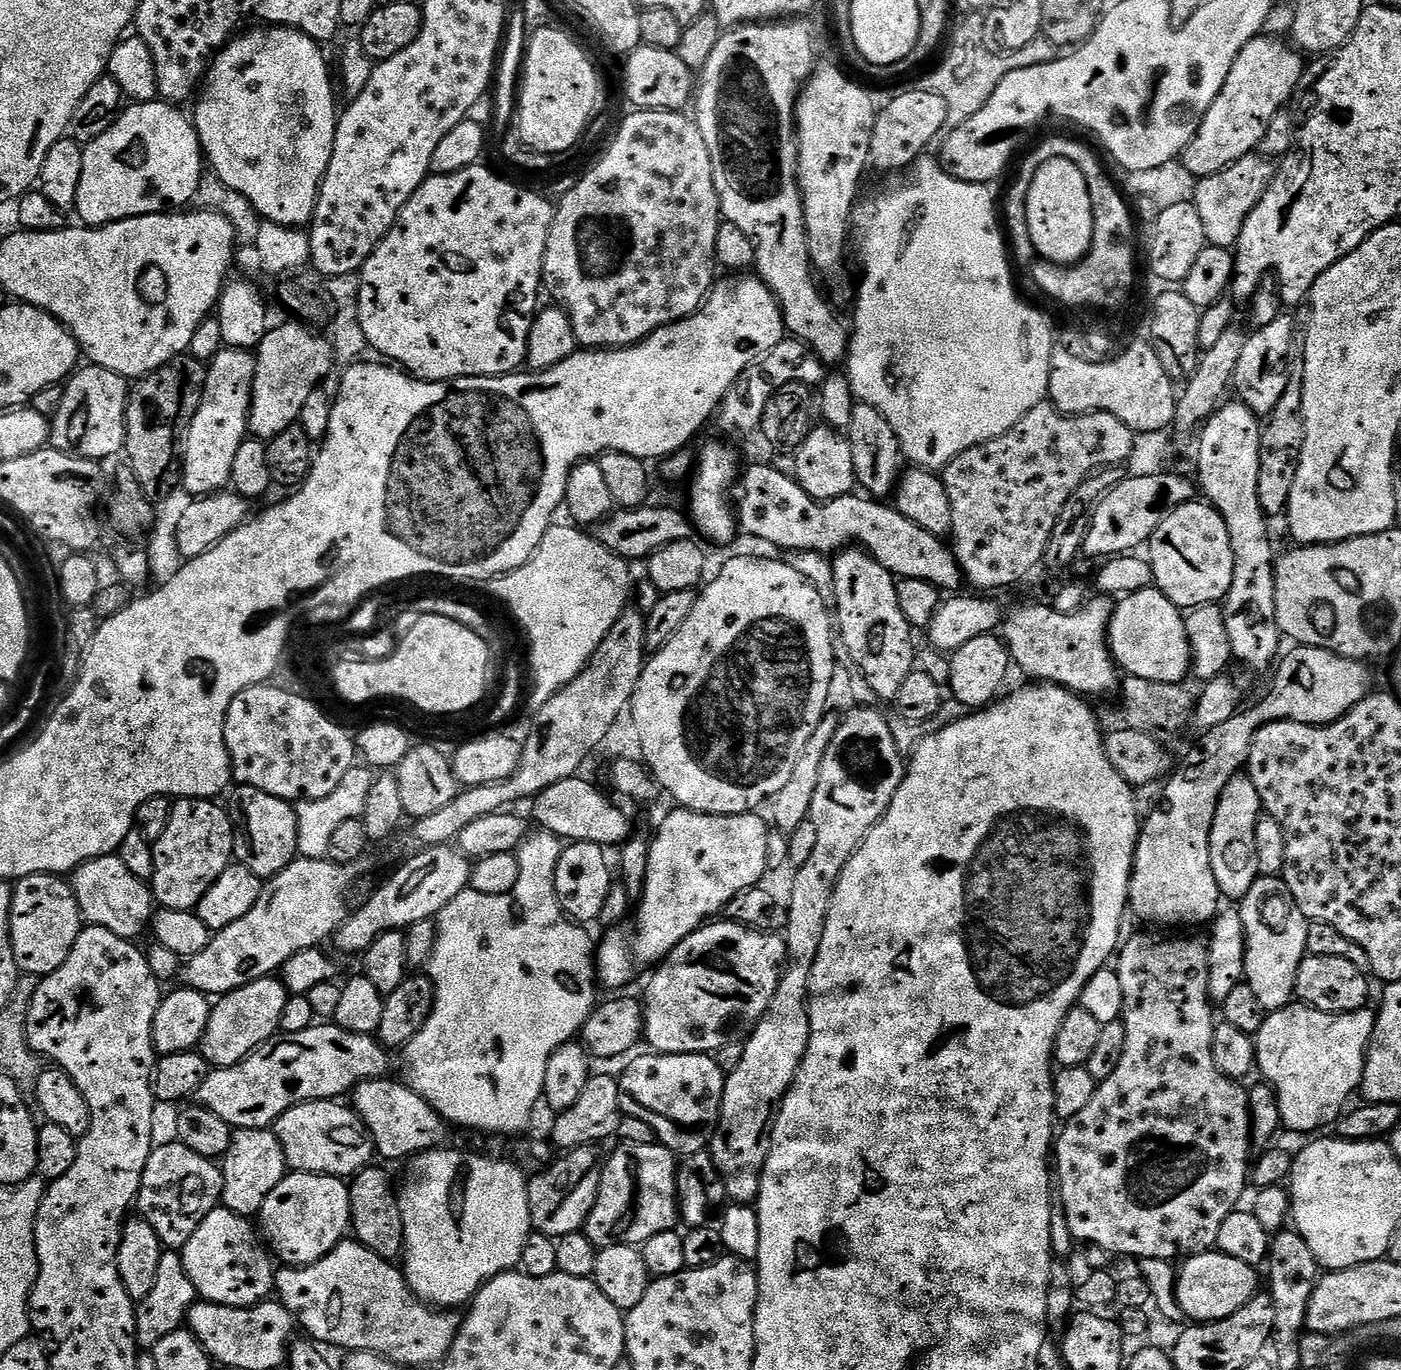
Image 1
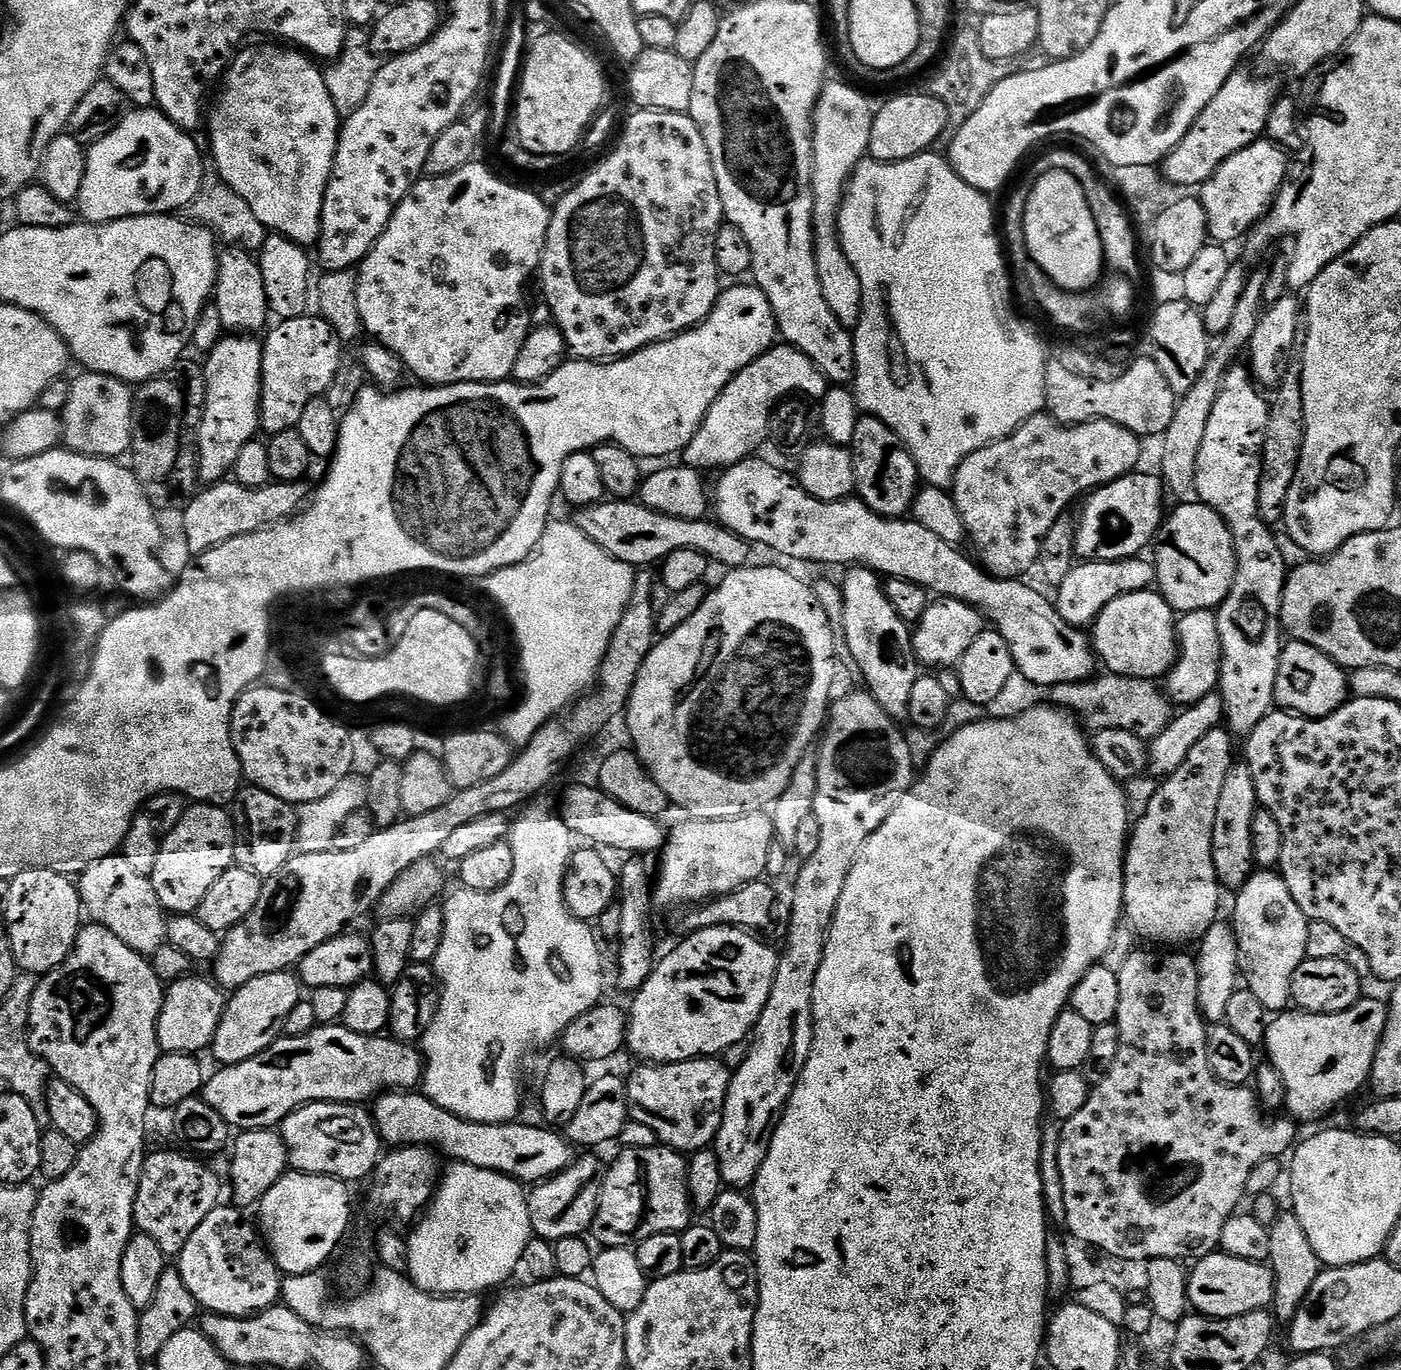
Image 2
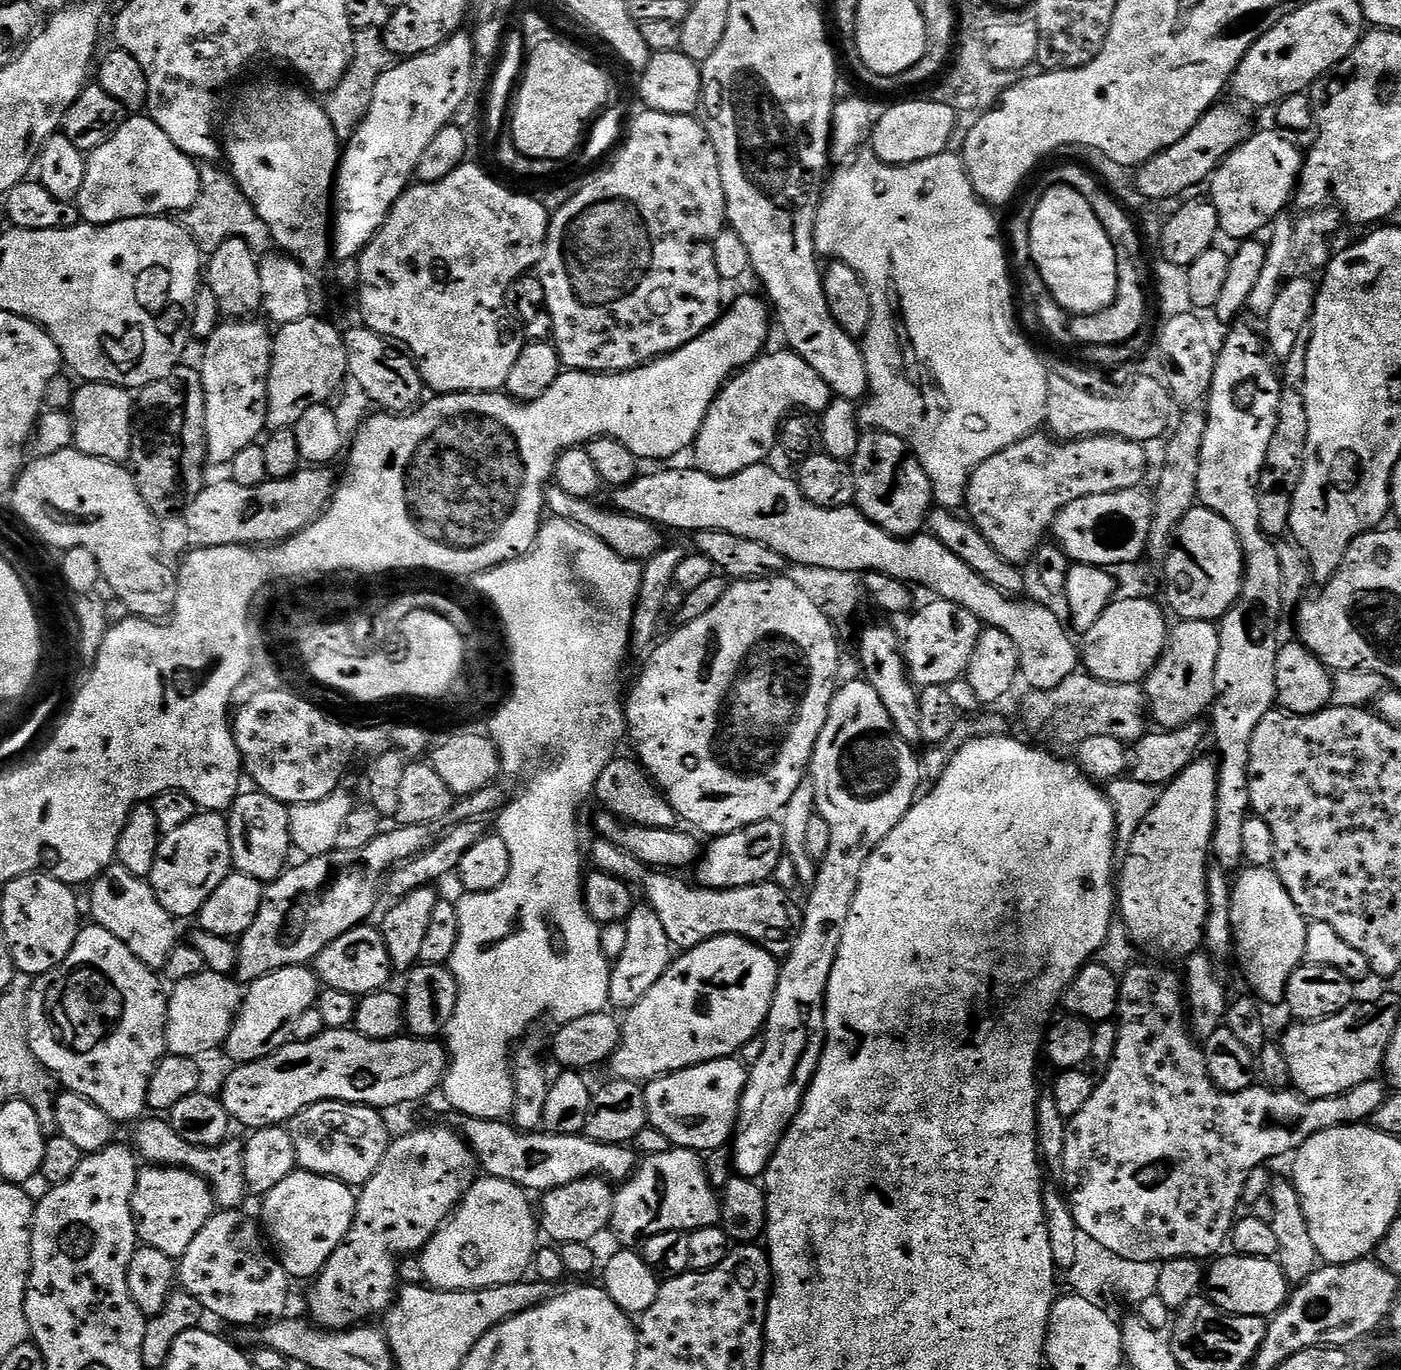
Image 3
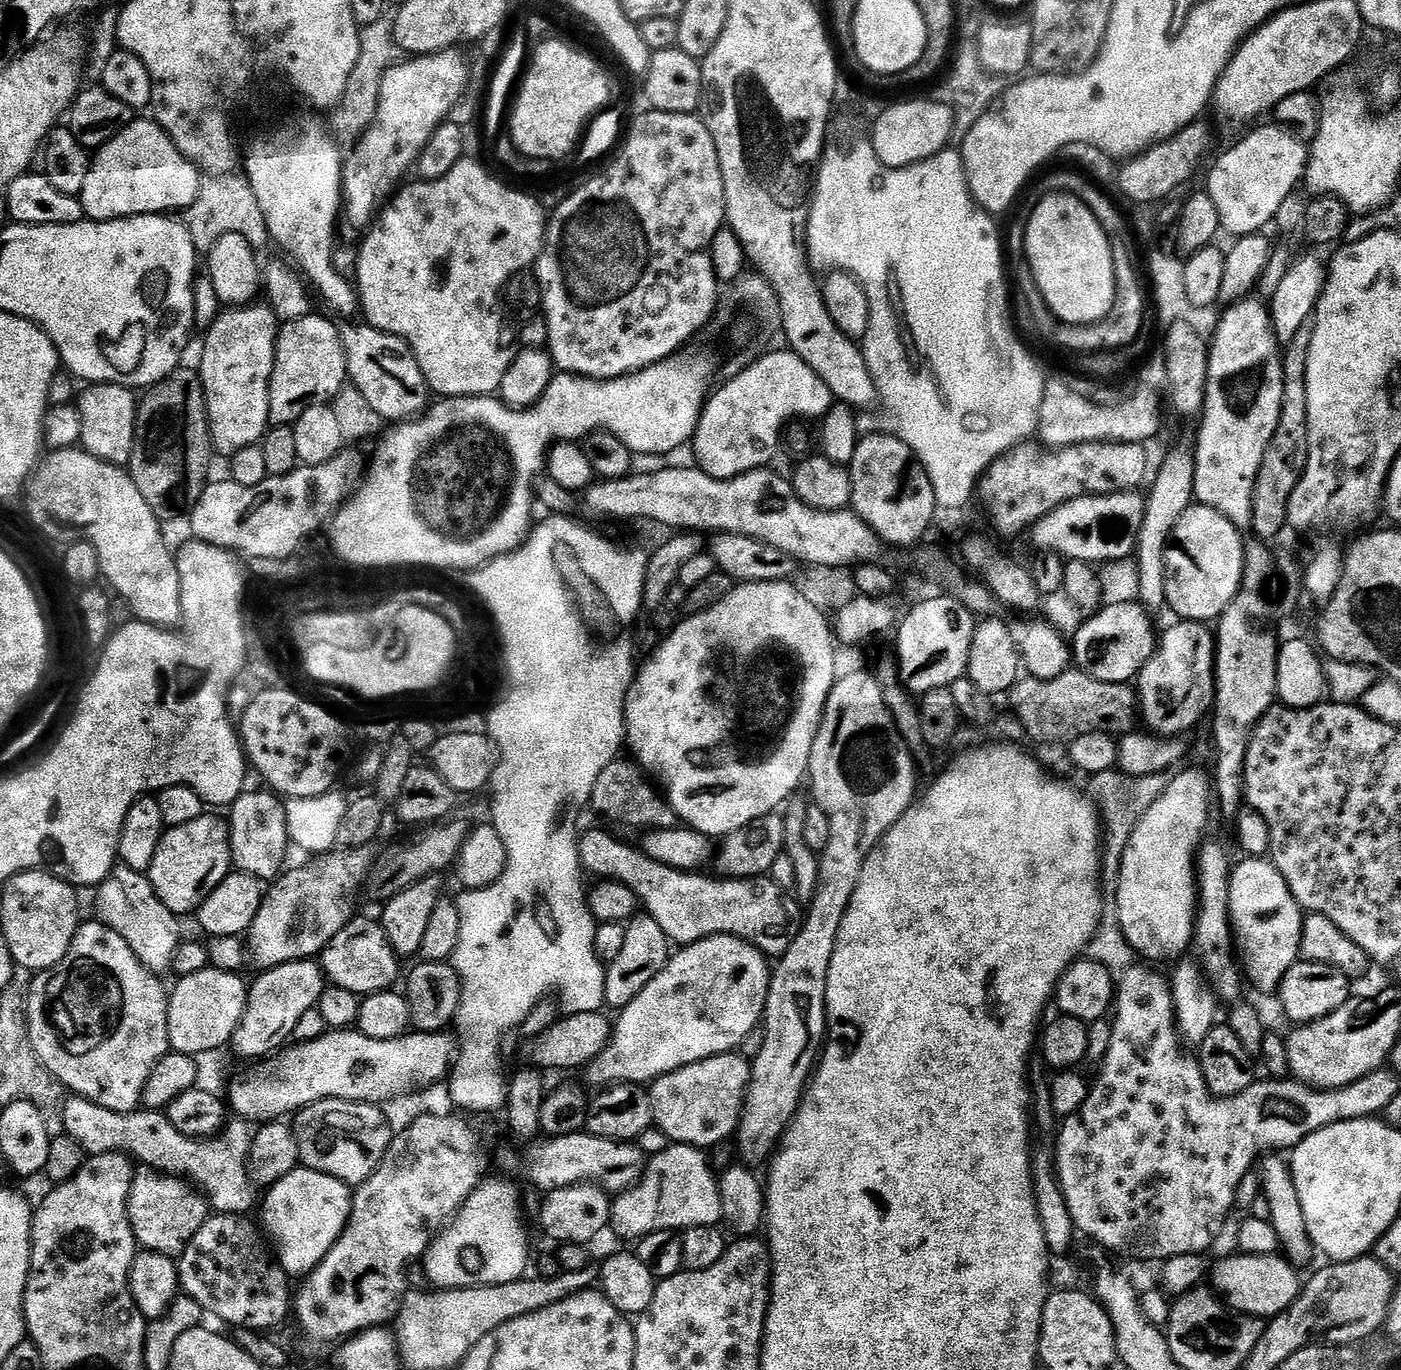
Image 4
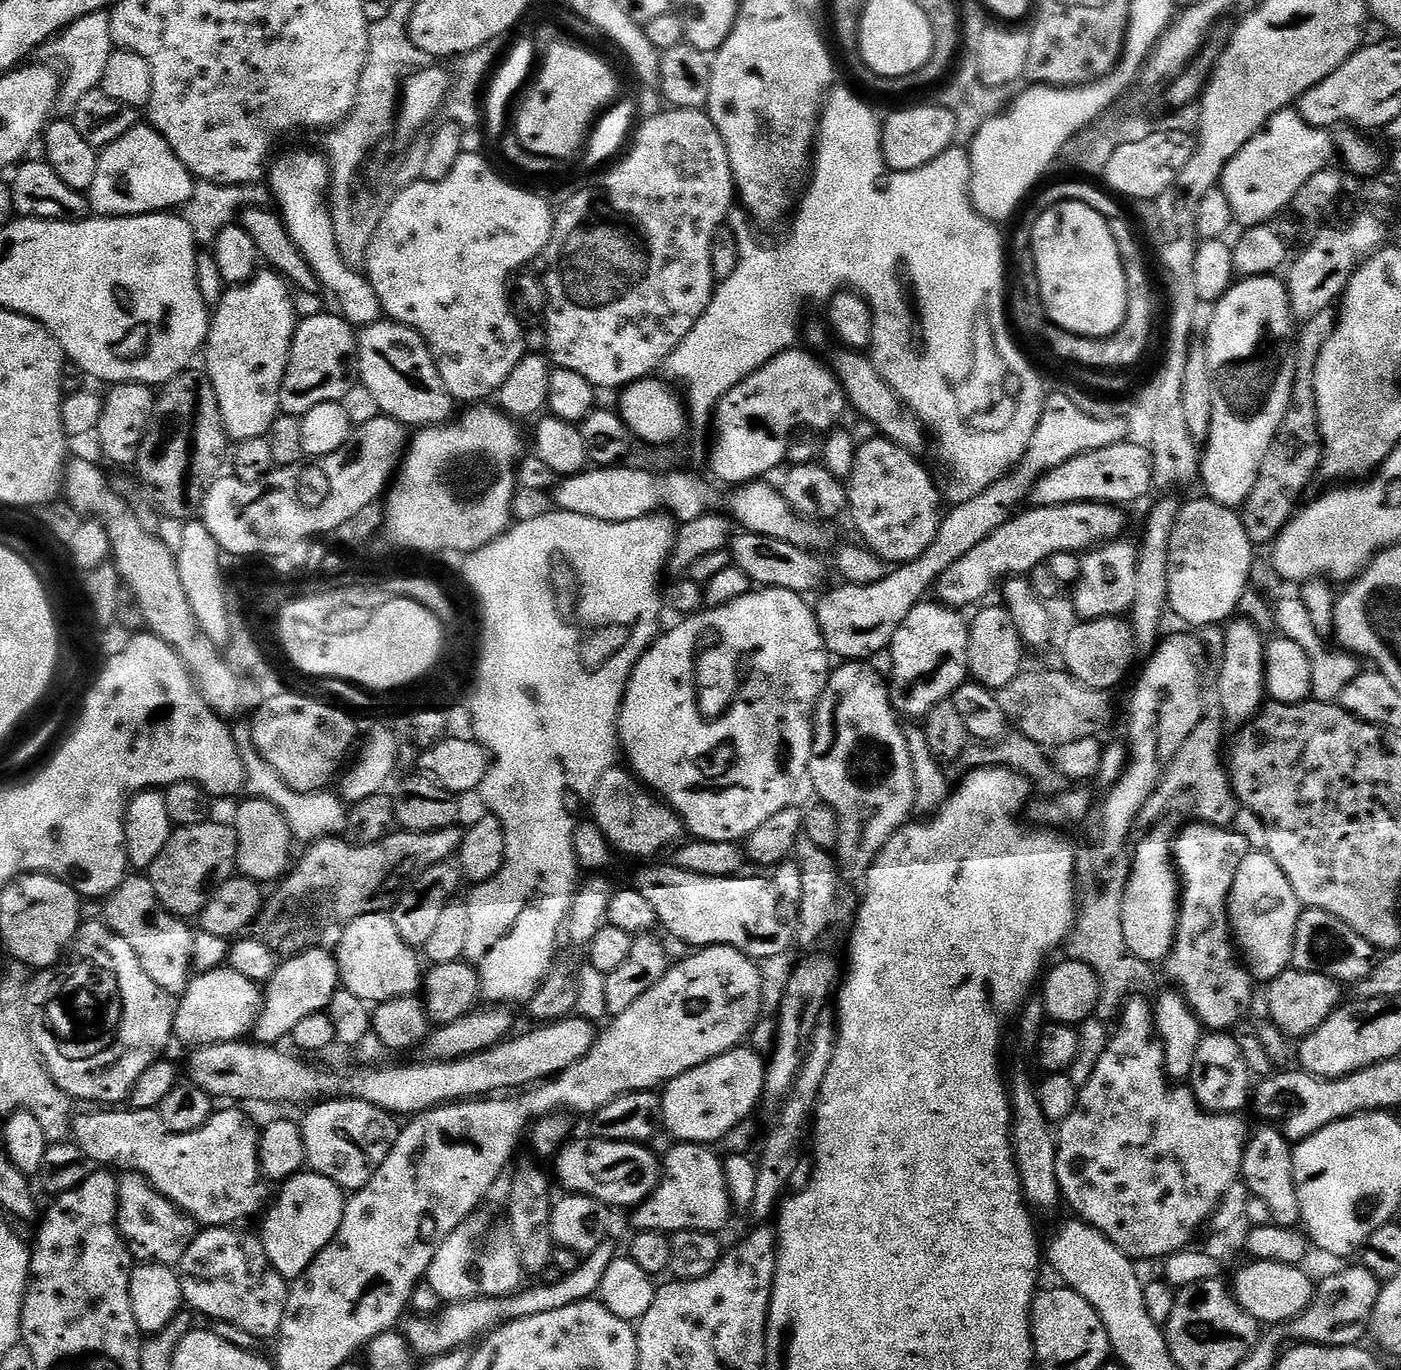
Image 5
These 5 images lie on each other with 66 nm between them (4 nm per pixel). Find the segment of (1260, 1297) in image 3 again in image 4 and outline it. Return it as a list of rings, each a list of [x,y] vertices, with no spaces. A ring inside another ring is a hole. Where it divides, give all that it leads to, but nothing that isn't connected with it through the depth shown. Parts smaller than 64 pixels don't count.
[[[1235,1254],[1220,1260],[1210,1272],[1211,1287],[1222,1297],[1229,1309],[1245,1316],[1271,1318],[1282,1314],[1300,1296],[1302,1276],[1283,1255],[1245,1256]]]

